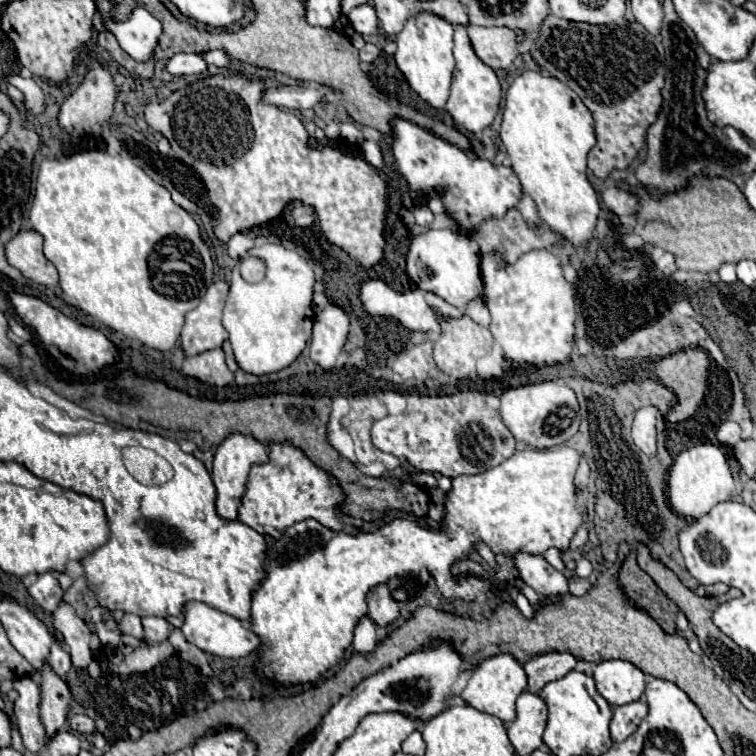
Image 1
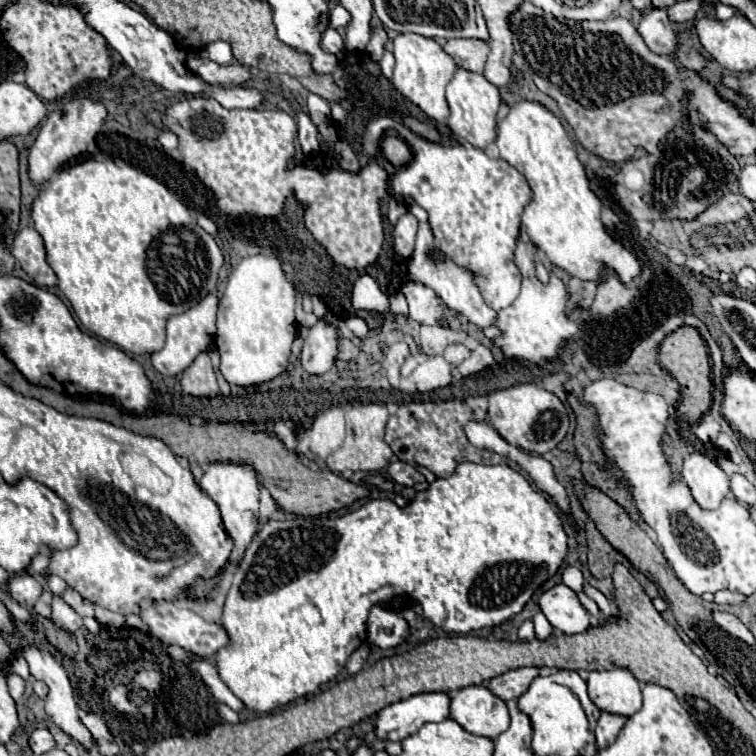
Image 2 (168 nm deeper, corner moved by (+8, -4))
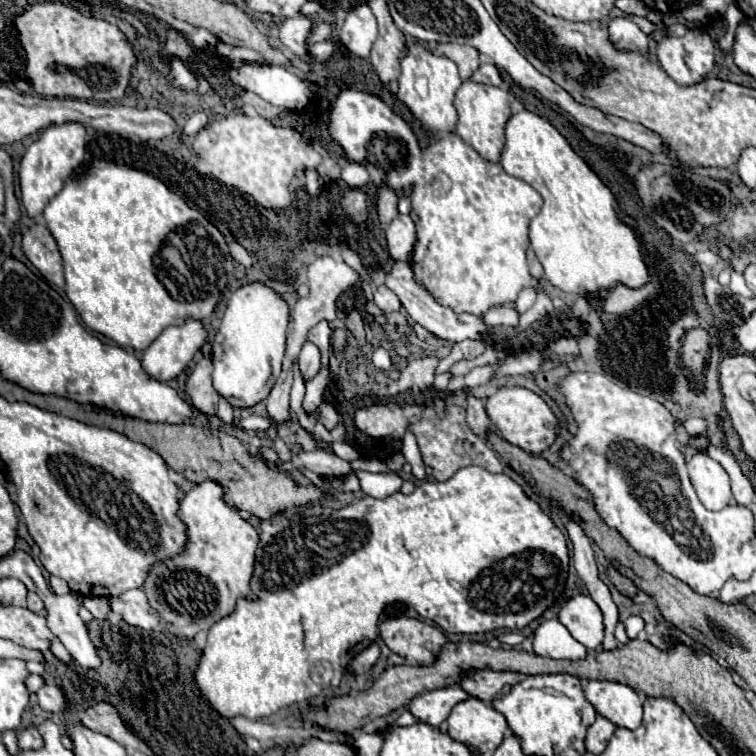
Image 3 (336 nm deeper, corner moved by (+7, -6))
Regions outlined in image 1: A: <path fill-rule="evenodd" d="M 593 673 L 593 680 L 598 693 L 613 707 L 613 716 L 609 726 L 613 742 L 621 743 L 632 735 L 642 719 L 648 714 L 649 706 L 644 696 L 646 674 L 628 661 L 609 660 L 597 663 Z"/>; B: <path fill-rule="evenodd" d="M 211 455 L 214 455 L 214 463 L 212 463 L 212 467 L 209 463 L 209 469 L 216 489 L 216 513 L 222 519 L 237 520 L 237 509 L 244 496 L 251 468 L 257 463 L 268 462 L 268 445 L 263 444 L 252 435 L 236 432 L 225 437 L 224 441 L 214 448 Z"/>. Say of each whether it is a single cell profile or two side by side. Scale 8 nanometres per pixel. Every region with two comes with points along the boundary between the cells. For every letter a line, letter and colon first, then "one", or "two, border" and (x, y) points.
A: two, border (642, 698), (640, 697), (613, 707)
B: one

